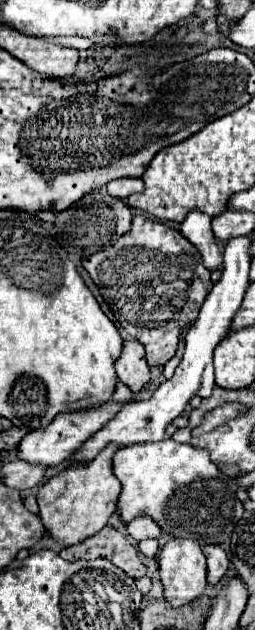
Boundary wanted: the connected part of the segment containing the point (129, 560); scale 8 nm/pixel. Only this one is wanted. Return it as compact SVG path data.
M106 525L92 537L84 539L78 545L66 547L60 551L62 559L74 561L74 559L98 559L98 557L110 557L114 565L124 569L130 577L140 579L146 575L146 565L142 563L142 557L134 543L118 533L114 527Z

